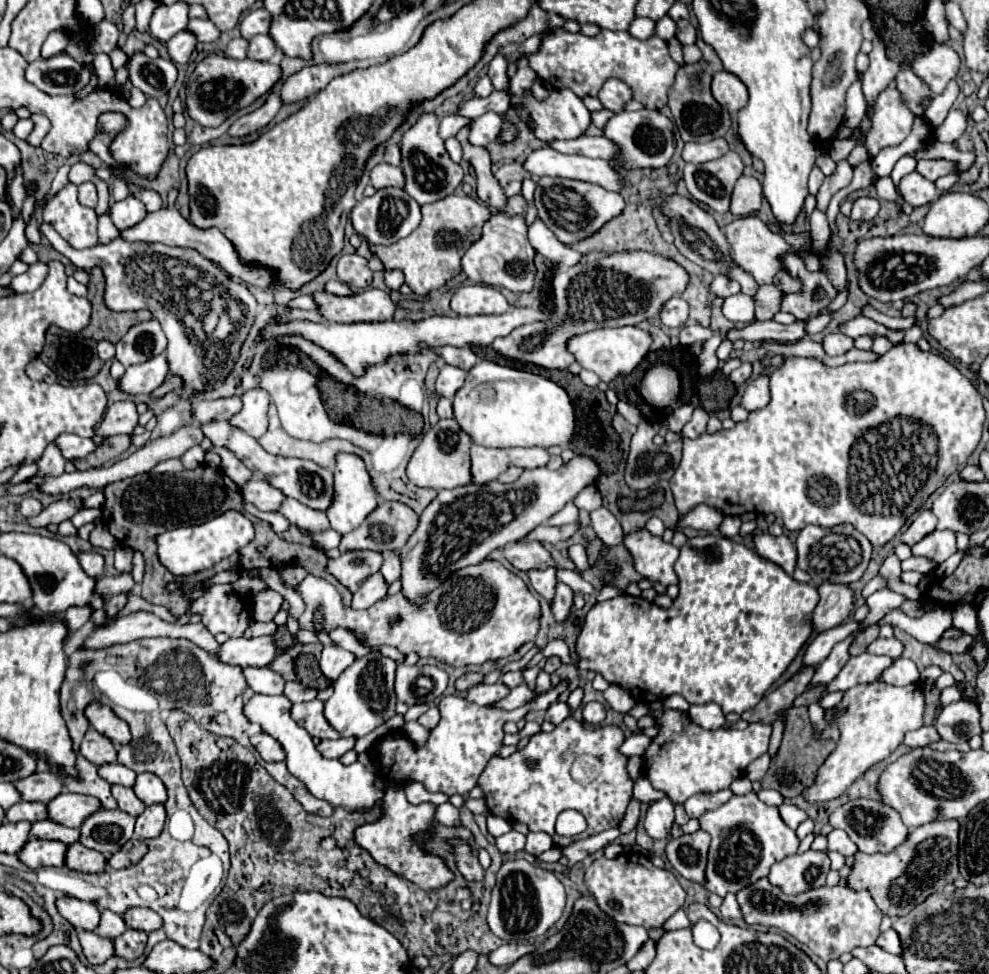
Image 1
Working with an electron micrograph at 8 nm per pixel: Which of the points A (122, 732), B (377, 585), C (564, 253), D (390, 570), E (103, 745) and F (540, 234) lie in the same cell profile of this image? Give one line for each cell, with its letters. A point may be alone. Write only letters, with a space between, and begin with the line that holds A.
A
B
C F
D
E

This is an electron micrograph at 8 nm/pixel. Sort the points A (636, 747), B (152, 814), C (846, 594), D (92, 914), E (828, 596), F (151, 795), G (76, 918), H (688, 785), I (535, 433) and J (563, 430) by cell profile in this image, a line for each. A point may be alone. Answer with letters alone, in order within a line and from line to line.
A
B
C E
D G
F
H
I J

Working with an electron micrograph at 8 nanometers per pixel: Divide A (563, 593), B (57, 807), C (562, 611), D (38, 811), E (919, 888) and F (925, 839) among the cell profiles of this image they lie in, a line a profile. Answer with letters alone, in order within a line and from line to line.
A C
B
D
E F

